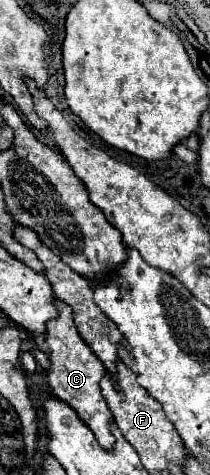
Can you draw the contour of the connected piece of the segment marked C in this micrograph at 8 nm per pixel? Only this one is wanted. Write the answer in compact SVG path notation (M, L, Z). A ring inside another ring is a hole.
M56 301L56 305L60 311L60 317L54 321L48 321L48 337L44 339L44 343L50 349L50 361L52 361L52 367L48 371L48 385L52 387L52 393L60 401L68 403L76 411L76 415L92 429L98 443L104 449L112 449L112 445L114 445L114 435L110 433L112 413L102 397L100 385L98 385L100 379L106 375L106 369L98 361L98 357L94 357L94 353L90 353L90 347L84 345L82 337L78 335L78 329L72 319L72 309L58 301Z

